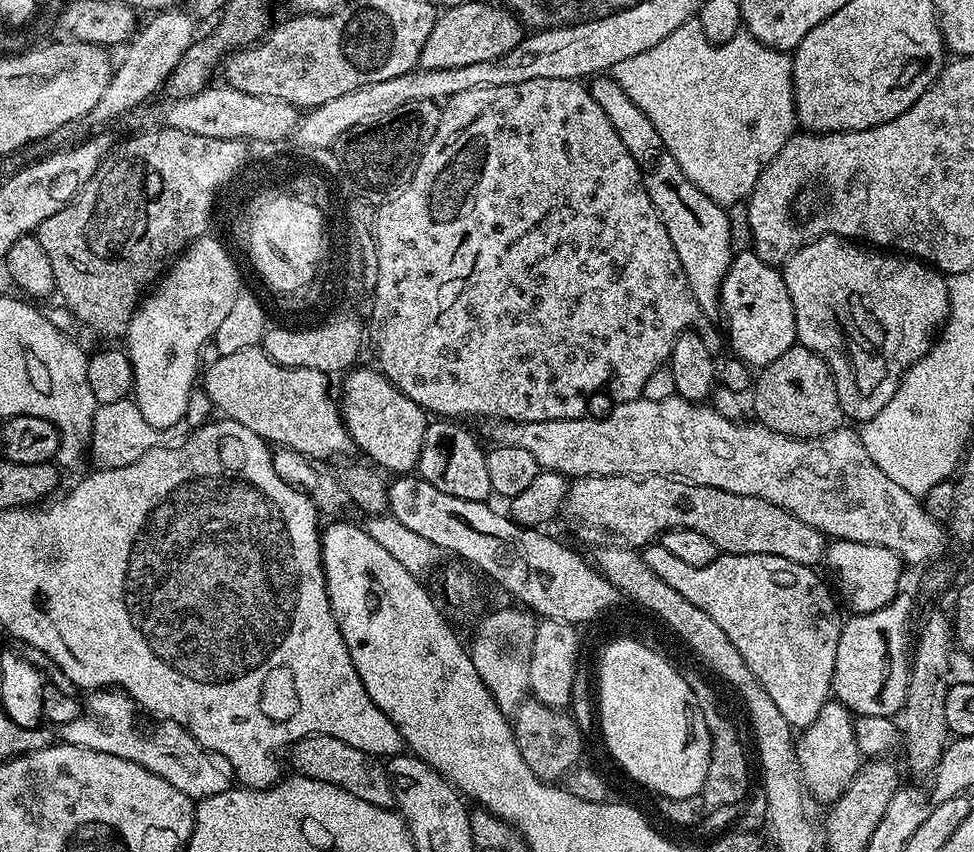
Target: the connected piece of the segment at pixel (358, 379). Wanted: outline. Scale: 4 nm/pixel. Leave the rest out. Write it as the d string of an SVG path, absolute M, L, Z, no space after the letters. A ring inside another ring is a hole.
M356 366L343 377L344 380L344 400L342 396L342 415L344 425L348 427L348 433L352 435L352 441L357 449L361 448L367 459L371 461L377 469L390 474L408 474L420 463L422 454L422 438L426 434L430 423L429 417L423 408L419 408L406 394L402 394L400 388L395 388L389 382L383 372L372 368L360 368Z

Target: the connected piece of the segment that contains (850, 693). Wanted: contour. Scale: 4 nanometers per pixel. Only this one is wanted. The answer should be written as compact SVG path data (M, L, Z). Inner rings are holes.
M904 590L899 591L895 598L882 609L853 615L849 617L849 621L847 619L841 625L834 678L832 679L832 693L835 699L855 715L893 717L904 707L911 672L908 622L914 606L911 596L905 592Z

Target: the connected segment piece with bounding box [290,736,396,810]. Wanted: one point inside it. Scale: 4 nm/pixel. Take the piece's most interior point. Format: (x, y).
(325, 759)

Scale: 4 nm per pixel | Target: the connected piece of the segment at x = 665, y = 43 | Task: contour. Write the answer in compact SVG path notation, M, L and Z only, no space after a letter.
M699 19L687 20L674 34L666 34L658 46L650 46L650 50L618 62L610 69L610 75L622 86L630 102L654 122L654 130L662 134L666 150L670 150L674 162L682 166L682 174L686 174L706 198L721 206L747 201L768 163L798 128L791 55L766 47L744 30L730 38L730 42L715 44L702 34Z

